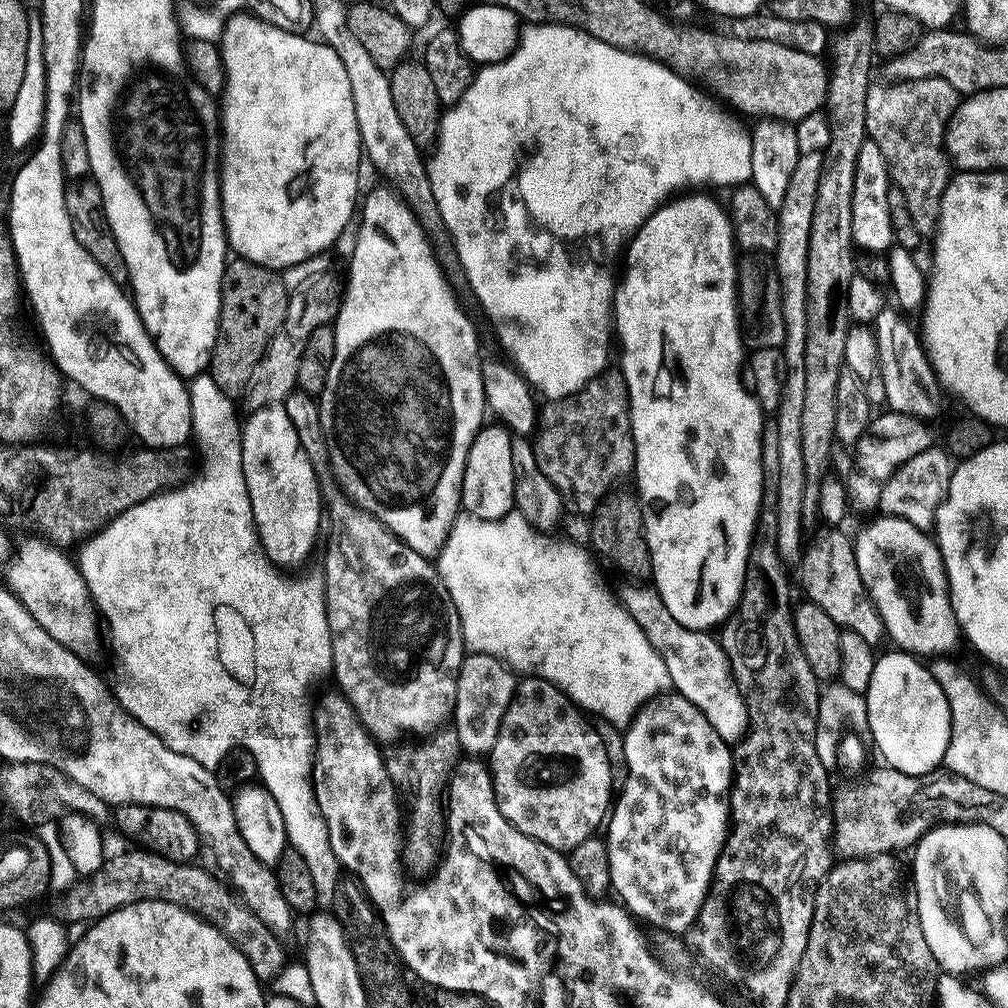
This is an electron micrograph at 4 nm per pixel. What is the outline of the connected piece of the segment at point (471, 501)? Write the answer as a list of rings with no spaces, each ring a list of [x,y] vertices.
[[[490,424],[481,427],[472,440],[460,487],[460,503],[467,515],[477,516],[480,520],[501,520],[514,508],[516,476],[511,466],[512,438],[505,427]]]

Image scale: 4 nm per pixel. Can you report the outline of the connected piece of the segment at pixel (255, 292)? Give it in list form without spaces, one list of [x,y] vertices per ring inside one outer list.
[[[239,258],[225,263],[220,283],[220,317],[210,361],[210,375],[218,390],[236,398],[247,389],[254,368],[282,326],[289,295],[279,271]]]

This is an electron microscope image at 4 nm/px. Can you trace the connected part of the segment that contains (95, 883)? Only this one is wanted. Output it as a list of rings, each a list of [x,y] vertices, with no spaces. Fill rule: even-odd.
[[[132,851],[136,852],[124,852],[121,856],[114,857],[113,860],[110,860],[110,858],[105,859],[103,867],[97,869],[95,873],[87,878],[74,883],[68,891],[63,893],[65,916],[63,916],[63,919],[65,921],[87,920],[95,922],[114,910],[125,908],[138,902],[146,902],[147,900],[170,902],[174,906],[193,912],[199,920],[205,920],[210,926],[217,928],[247,958],[254,970],[254,974],[261,982],[268,982],[268,980],[274,979],[283,970],[284,950],[280,946],[282,944],[281,939],[275,932],[270,932],[266,925],[245,904],[240,903],[239,899],[234,895],[233,889],[227,883],[222,882],[219,875],[213,874],[211,871],[208,873],[204,868],[196,868],[195,863],[179,864],[173,860],[162,858],[153,852]]]

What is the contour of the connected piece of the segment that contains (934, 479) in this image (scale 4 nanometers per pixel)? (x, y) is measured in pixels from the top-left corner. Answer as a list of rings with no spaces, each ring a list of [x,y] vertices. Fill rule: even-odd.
[[[929,446],[924,452],[901,464],[888,481],[880,485],[878,501],[880,500],[881,508],[879,511],[883,515],[899,516],[901,520],[908,520],[921,530],[931,529],[935,525],[936,512],[940,509],[944,497],[948,495],[954,471],[949,453],[943,447],[940,448]]]

